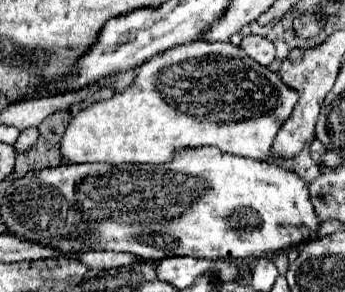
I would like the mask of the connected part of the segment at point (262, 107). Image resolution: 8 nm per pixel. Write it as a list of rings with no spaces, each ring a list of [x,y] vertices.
[[[193,41],[189,45],[171,47],[165,55],[155,55],[141,65],[137,81],[131,89],[115,93],[107,101],[93,103],[81,109],[69,123],[61,155],[65,163],[169,163],[181,149],[195,149],[203,145],[219,147],[227,153],[267,159],[277,131],[289,119],[295,103],[299,101],[297,91],[289,89],[279,73],[275,75],[269,67],[259,65],[245,55],[241,47],[233,43],[205,43]]]

